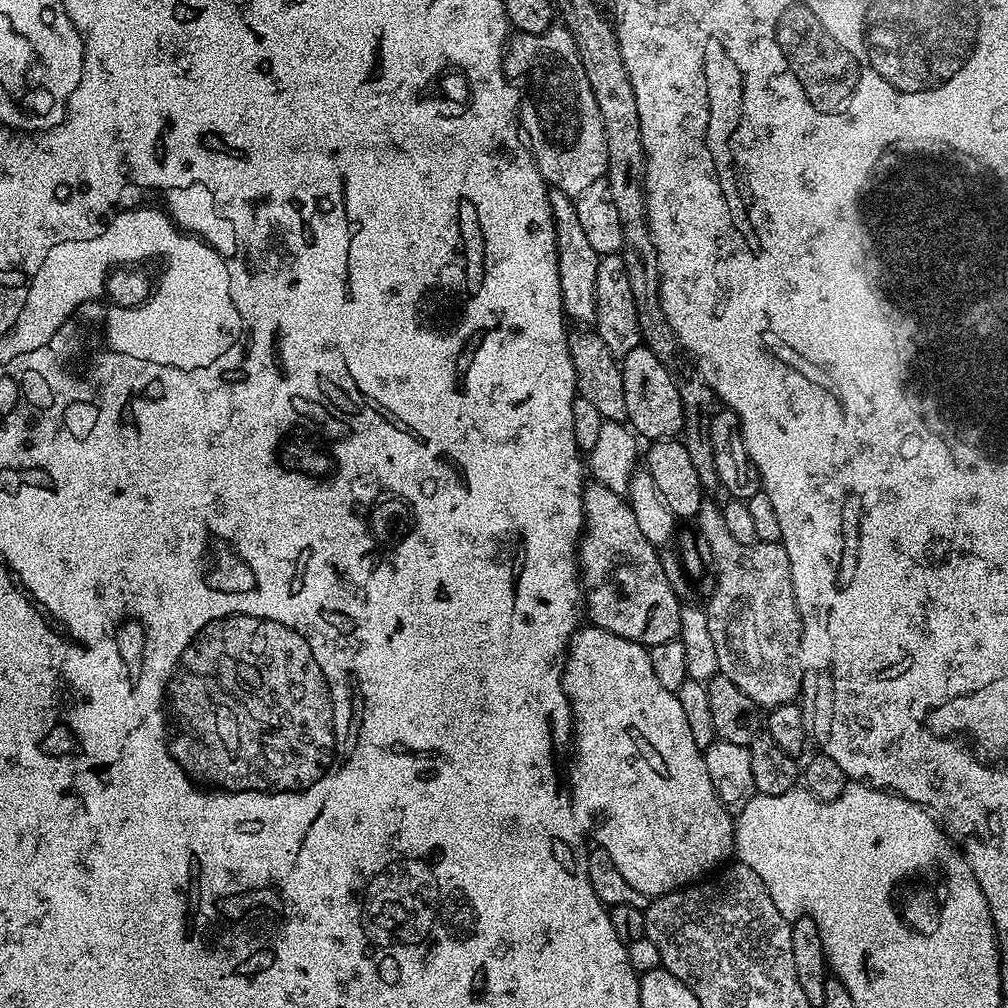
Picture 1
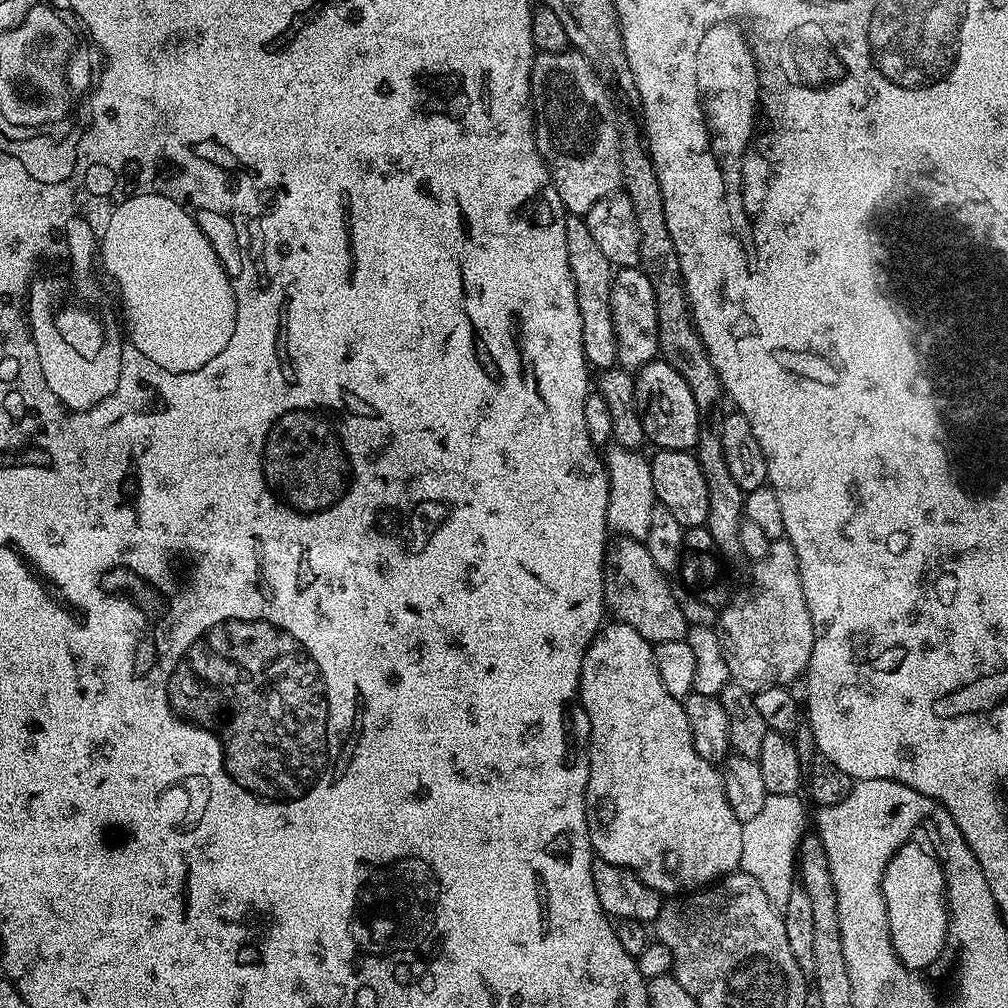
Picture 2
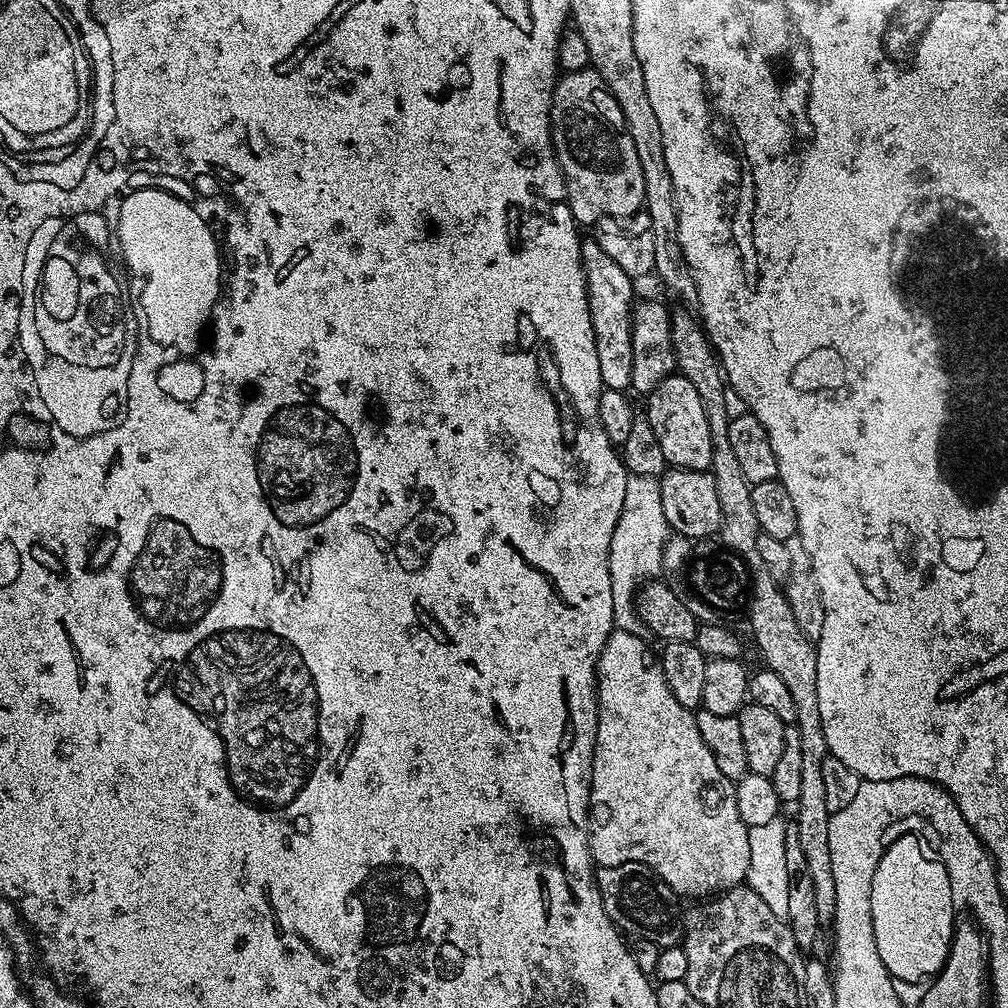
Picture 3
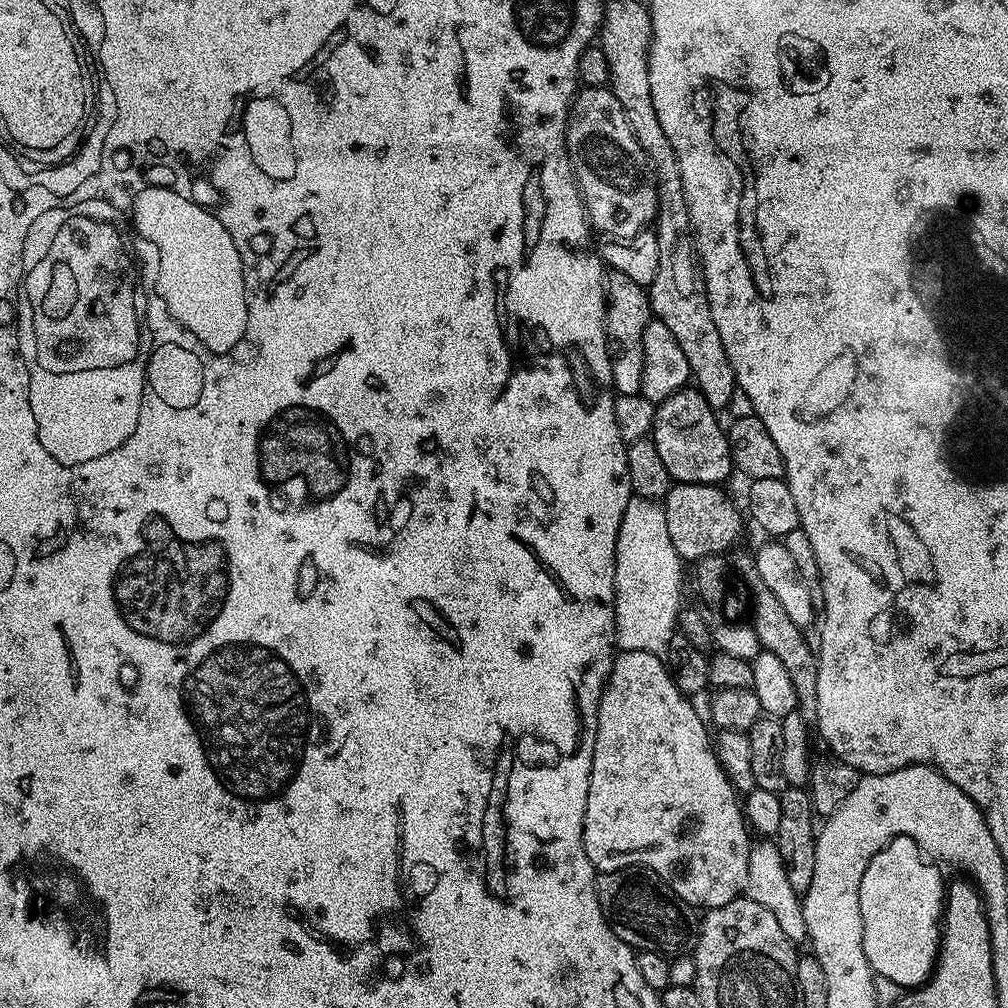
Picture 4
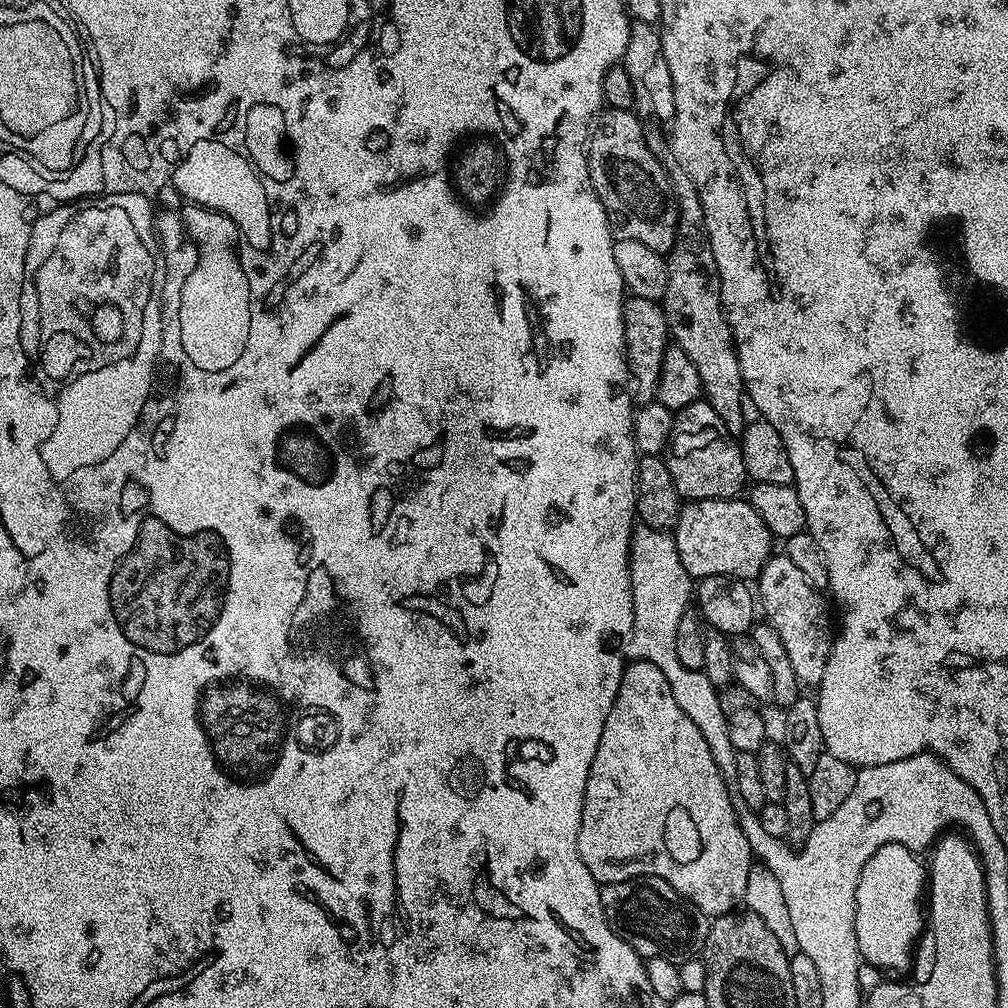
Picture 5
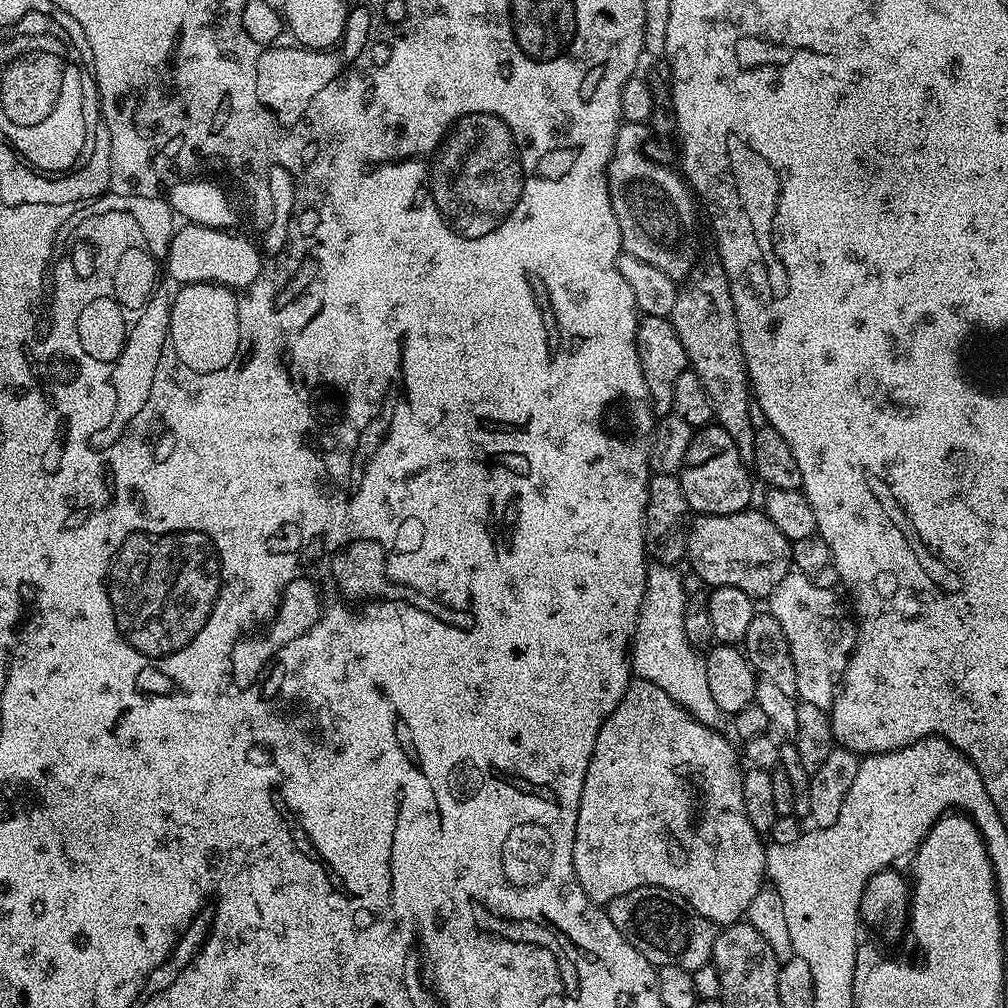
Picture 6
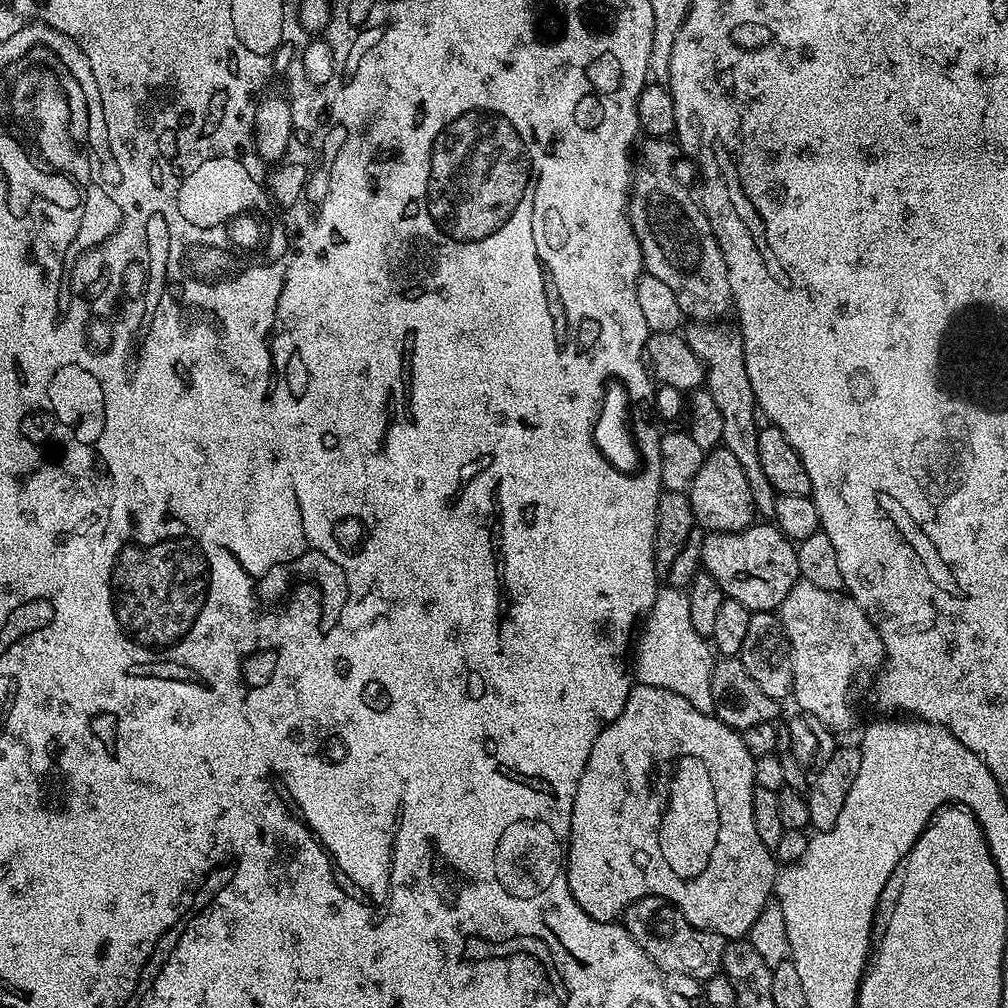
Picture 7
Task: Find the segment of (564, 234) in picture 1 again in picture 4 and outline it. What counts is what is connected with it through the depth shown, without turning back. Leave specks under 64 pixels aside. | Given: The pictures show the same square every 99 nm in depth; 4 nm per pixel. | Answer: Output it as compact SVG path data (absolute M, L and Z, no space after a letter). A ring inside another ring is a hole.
M609 271L606 276L606 331L613 345L624 347L624 356L612 361L612 387L619 395L638 396L644 369L644 331L653 319L648 289L643 284L626 278L626 274Z

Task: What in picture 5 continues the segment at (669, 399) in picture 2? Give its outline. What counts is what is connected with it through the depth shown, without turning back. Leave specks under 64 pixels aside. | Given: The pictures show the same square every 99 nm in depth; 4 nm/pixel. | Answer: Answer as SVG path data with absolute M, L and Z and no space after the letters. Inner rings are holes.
M703 398L694 401L693 404L673 415L666 452L670 478L674 478L674 486L685 501L730 500L739 497L745 491L748 471L742 462L742 450L737 437L726 430L714 406L710 406Z

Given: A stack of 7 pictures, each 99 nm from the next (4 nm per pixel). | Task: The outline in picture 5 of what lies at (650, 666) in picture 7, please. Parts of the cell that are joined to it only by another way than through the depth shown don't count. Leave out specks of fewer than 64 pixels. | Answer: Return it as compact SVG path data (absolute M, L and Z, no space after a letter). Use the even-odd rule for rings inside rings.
M637 527L633 531L628 551L628 569L634 598L634 630L626 649L627 655L632 660L654 662L654 666L662 670L666 682L670 682L674 702L678 702L686 718L690 718L690 722L702 730L702 738L706 738L706 746L710 746L718 774L722 774L729 792L735 794L738 790L737 750L734 742L730 742L729 716L722 710L720 692L710 682L710 678L706 678L703 670L686 670L678 658L678 645L675 644L678 622L682 614L689 611L694 596L694 580L689 576L686 566L682 566L682 558L678 558L675 535L662 528Z

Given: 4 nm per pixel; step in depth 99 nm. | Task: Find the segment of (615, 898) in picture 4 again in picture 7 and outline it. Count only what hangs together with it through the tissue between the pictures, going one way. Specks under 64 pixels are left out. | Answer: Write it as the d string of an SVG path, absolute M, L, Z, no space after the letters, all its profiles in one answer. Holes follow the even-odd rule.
M647 896L634 902L622 917L624 929L642 946L642 950L661 972L667 974L690 974L701 982L709 980L721 971L724 963L725 939L713 932L696 928L678 911L675 904L657 896Z

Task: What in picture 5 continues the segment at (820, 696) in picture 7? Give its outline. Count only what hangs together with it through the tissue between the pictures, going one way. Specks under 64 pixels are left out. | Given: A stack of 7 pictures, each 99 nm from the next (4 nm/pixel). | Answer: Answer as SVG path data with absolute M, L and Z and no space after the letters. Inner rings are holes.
M773 554L768 557L766 566L758 577L758 604L766 615L767 623L778 630L778 638L782 638L782 646L786 646L786 654L790 658L790 666L794 666L794 674L801 685L818 686L822 682L822 674L826 674L826 662L830 658L830 650L834 639L832 616L824 605L821 589L815 588L790 562L787 554Z

